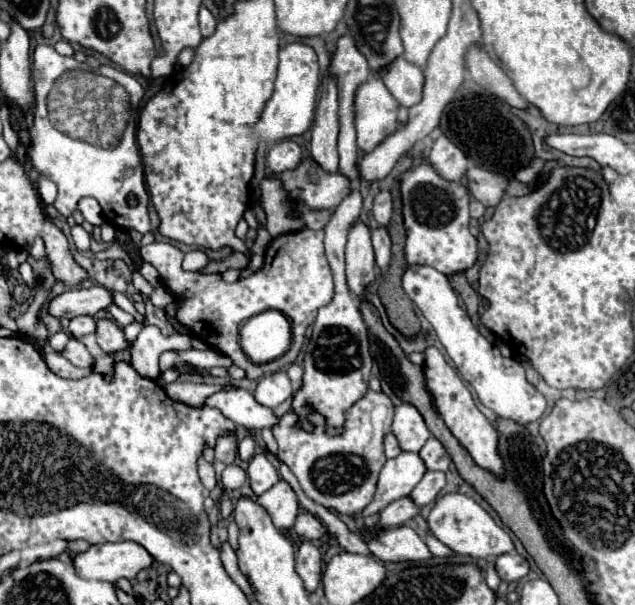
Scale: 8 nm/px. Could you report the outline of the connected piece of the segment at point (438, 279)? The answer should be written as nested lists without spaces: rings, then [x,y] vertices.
[[[410,265],[402,279],[406,295],[416,303],[416,307],[422,311],[422,315],[430,321],[434,327],[440,343],[444,345],[446,353],[454,361],[458,373],[462,379],[466,379],[474,389],[478,399],[484,407],[498,413],[502,419],[512,419],[520,425],[528,425],[532,421],[538,421],[546,411],[546,399],[544,395],[532,387],[526,381],[524,367],[512,359],[502,357],[500,349],[486,341],[478,329],[472,325],[468,313],[460,309],[458,295],[452,289],[448,277],[428,265]]]

